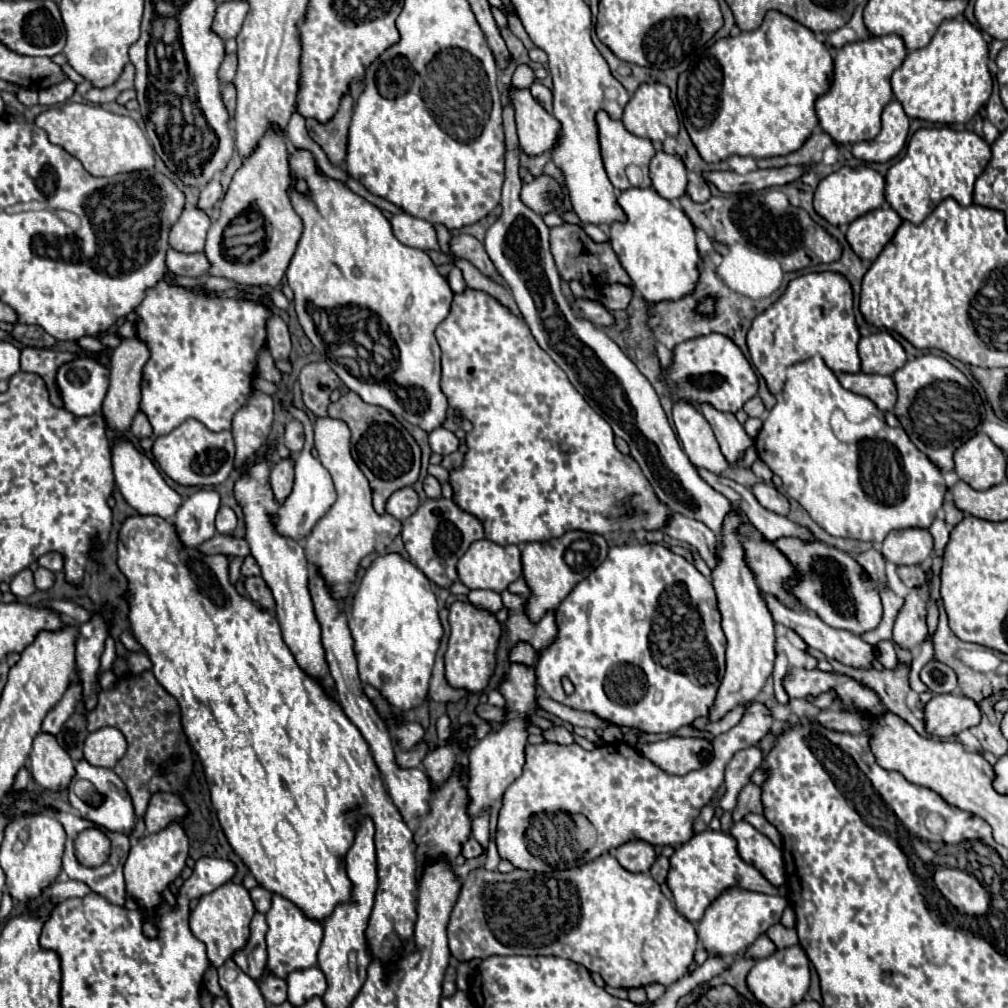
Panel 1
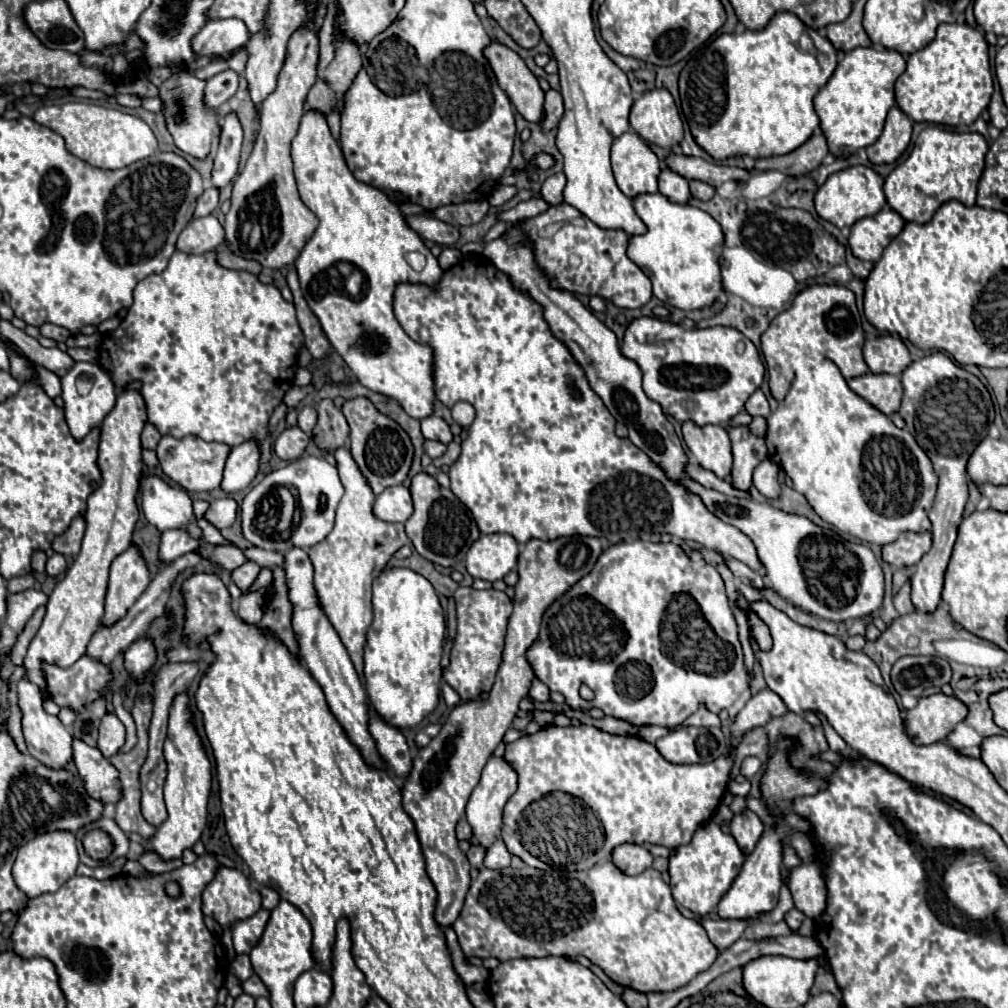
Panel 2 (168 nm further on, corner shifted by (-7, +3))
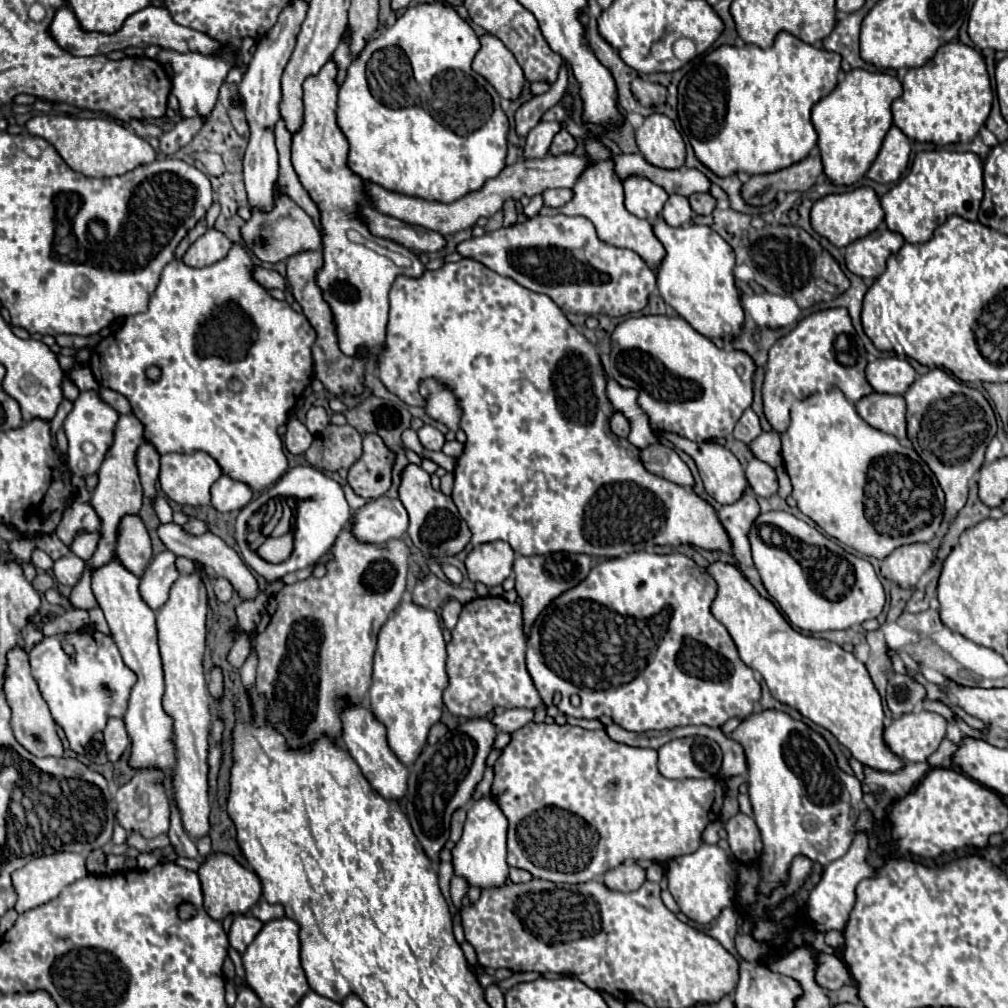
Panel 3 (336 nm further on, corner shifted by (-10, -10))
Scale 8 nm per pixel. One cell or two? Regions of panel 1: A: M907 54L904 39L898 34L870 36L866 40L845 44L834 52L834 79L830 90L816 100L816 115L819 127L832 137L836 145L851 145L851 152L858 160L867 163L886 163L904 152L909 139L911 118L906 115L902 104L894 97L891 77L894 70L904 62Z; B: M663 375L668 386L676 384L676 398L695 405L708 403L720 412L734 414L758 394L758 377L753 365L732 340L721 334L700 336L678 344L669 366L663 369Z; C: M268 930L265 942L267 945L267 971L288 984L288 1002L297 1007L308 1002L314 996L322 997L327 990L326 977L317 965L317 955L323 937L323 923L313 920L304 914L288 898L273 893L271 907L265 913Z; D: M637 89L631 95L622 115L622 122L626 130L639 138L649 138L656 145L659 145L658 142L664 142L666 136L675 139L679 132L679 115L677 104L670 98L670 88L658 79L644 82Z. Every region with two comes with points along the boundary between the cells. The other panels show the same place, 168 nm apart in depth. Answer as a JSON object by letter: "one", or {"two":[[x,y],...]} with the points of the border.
{"A":{"two":[[894,99],[881,111],[879,131],[871,139],[856,141],[851,145]]},"B":"one","C":{"two":[[316,965],[291,971],[284,978]]},"D":"one"}

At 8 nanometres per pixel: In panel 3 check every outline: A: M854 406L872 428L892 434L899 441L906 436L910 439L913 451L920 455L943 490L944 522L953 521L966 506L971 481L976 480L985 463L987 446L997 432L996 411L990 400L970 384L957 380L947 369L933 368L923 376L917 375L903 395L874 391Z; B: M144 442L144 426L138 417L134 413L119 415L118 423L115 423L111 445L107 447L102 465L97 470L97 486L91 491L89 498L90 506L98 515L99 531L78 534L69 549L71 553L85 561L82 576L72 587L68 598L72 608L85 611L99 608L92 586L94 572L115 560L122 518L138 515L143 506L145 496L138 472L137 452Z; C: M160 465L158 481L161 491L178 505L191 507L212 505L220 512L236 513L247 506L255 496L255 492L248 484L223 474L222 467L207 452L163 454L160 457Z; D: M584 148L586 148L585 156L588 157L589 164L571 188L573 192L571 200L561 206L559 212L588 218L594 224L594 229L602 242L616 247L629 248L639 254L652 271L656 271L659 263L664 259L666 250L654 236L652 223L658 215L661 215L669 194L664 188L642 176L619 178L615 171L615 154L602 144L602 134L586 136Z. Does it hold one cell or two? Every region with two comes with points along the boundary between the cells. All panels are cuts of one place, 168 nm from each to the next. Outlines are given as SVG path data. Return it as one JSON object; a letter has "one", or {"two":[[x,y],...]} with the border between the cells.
{"A":{"two":[[903,395],[906,407],[904,416],[907,435]]},"B":{"two":[[99,531],[95,549],[86,561]]},"C":{"two":[[223,475],[210,488],[211,504]]},"D":{"two":[[623,179],[621,184],[624,194],[624,206],[631,213],[651,223]]}}

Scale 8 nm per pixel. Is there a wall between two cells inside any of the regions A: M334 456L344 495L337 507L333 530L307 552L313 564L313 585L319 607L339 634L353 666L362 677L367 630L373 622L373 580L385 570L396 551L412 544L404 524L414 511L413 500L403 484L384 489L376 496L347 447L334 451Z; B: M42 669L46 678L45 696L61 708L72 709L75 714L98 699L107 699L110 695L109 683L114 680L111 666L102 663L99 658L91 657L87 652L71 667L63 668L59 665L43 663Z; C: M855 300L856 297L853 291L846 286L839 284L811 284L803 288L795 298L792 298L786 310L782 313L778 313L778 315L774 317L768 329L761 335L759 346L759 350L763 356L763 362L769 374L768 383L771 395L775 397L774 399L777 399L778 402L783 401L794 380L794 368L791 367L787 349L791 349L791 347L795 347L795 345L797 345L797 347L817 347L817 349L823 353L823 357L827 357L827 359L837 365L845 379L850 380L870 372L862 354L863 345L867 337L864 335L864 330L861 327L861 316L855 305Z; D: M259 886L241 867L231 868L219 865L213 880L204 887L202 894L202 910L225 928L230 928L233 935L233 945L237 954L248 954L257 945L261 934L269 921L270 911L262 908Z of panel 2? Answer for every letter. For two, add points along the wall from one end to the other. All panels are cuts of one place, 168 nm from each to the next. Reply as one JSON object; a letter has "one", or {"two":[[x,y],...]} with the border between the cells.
{"A":{"two":[[376,496],[372,503],[373,514],[381,520],[403,524]]},"B":"one","C":"one","D":{"two":[[261,908],[247,918],[237,920],[229,927]]}}

